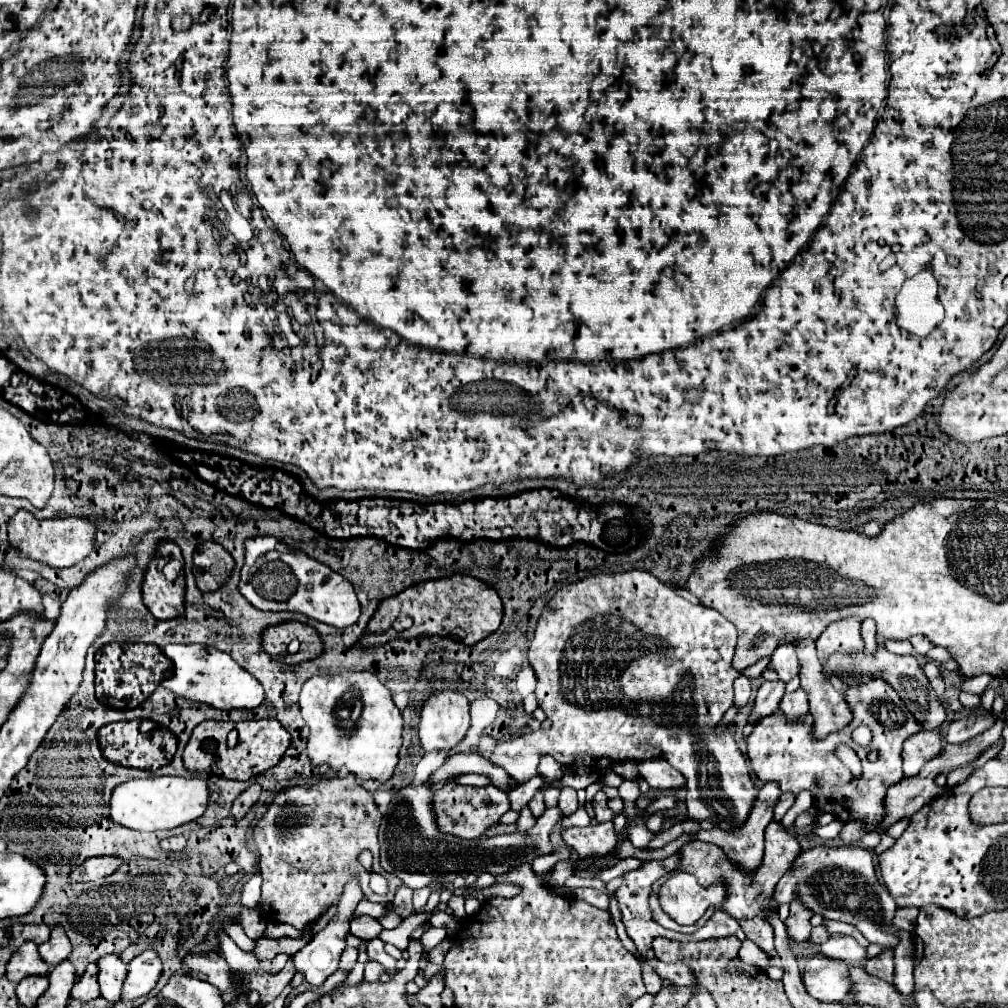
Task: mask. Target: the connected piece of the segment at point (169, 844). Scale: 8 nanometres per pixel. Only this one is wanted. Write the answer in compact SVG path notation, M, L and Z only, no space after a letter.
M176 835L176 837L164 839L160 847L162 847L164 851L182 851L182 849L186 847L186 839L184 839L184 835Z

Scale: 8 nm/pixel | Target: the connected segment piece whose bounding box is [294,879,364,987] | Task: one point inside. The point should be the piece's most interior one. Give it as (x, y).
(319, 959)

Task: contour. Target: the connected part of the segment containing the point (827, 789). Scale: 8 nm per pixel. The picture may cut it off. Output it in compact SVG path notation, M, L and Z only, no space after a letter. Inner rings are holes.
M882 679L848 685L844 697L852 711L852 721L846 725L846 729L830 733L826 739L816 739L812 735L814 719L810 713L802 721L786 721L786 715L778 709L754 727L752 735L748 737L748 757L762 783L774 781L780 785L782 793L790 791L794 795L798 795L802 789L808 789L818 811L832 813L842 823L858 821L862 823L862 829L884 835L886 829L882 829L882 817L886 817L886 809L882 809L882 797L886 797L886 789L890 785L902 781L902 745L910 735L922 731L922 725L914 721L898 693ZM858 725L872 729L872 747L880 749L876 763L866 759L866 747L856 747L852 741L852 729ZM838 745L848 745L856 751L864 767L862 779L854 779L850 769L836 757Z

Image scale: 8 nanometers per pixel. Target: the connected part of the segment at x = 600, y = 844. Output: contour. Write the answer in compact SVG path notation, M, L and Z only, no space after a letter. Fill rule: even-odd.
M598 823L598 825L588 825L588 827L572 827L562 831L562 839L568 847L578 851L578 857L602 857L614 851L618 845L618 835L614 831L612 823Z

